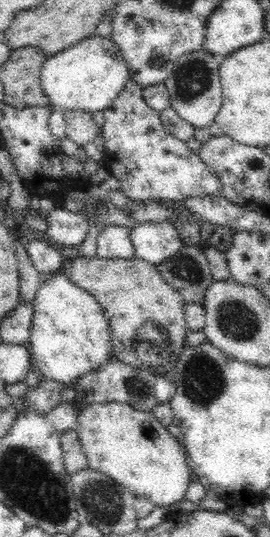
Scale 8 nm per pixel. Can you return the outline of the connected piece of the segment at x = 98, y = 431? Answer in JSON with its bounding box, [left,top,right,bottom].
[76,402,191,506]

